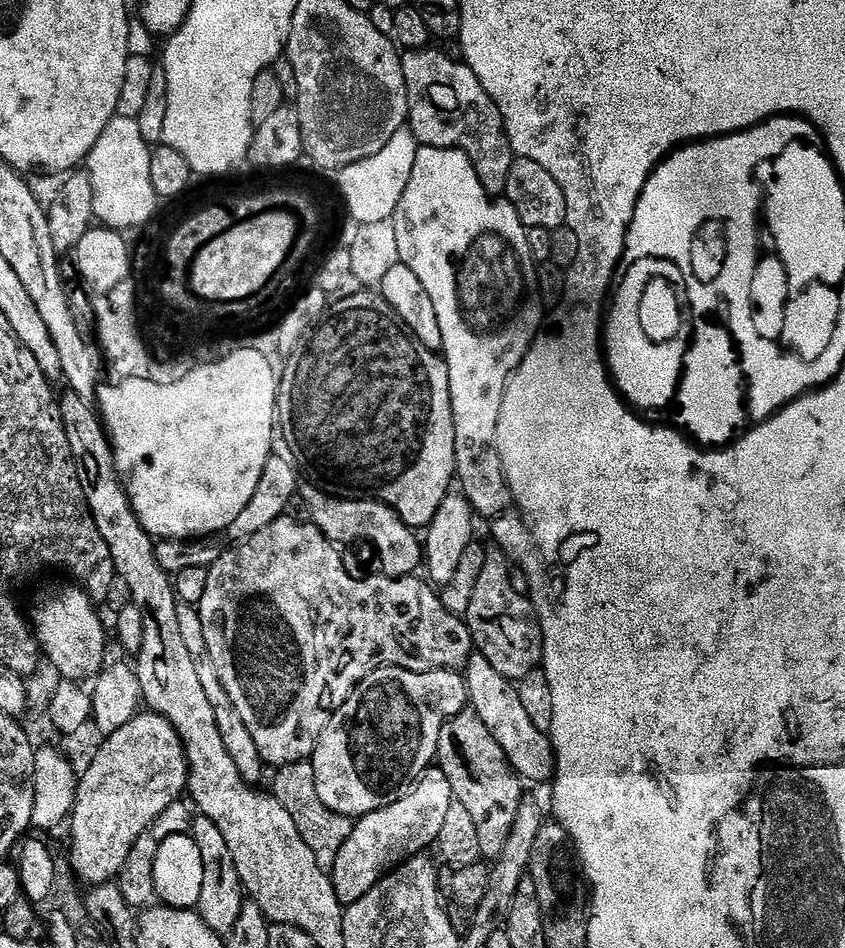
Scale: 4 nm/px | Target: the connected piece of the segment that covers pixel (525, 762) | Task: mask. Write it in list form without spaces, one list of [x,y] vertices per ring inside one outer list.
[[[479,654],[469,660],[466,679],[470,707],[478,714],[478,718],[482,718],[482,722],[486,722],[486,730],[494,734],[516,775],[524,782],[533,780],[536,784],[547,785],[556,775],[556,752],[552,748],[549,733],[530,722],[530,714],[526,714],[526,706],[522,706],[520,701],[519,687],[498,674],[488,657]]]

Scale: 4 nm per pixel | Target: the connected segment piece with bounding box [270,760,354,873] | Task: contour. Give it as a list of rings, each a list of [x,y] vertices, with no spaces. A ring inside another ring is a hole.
[[[308,760],[281,764],[275,772],[276,777],[272,780],[272,788],[270,787],[271,795],[275,796],[278,802],[282,802],[286,814],[294,818],[294,826],[298,826],[298,834],[302,834],[302,842],[310,846],[310,854],[314,854],[314,862],[318,862],[322,871],[331,873],[334,862],[338,858],[338,850],[346,846],[346,838],[350,838],[352,833],[353,817],[343,816],[330,810],[330,806],[326,806],[326,802],[318,798],[314,766]]]

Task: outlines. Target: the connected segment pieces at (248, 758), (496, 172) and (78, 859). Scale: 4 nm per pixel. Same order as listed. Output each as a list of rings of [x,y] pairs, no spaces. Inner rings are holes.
[[[178,603],[178,627],[182,629],[182,639],[186,642],[186,650],[190,650],[190,658],[194,658],[194,670],[198,673],[198,682],[202,682],[202,691],[206,693],[210,706],[214,706],[214,718],[218,718],[218,734],[222,734],[226,754],[234,758],[234,766],[238,766],[238,774],[242,774],[247,784],[259,785],[266,771],[265,762],[258,754],[258,746],[254,746],[254,738],[250,738],[250,730],[246,730],[246,722],[242,722],[242,714],[234,710],[234,702],[230,702],[230,694],[226,694],[226,686],[222,686],[218,670],[214,670],[214,662],[206,650],[206,634],[202,634],[202,618],[197,605]]]
[[[436,46],[408,50],[402,56],[402,70],[408,91],[408,124],[425,148],[457,148],[472,160],[482,186],[493,198],[503,197],[512,169],[514,153],[498,106],[486,94],[471,63],[459,64]]]
[[[144,710],[120,730],[105,736],[104,745],[91,763],[90,770],[79,777],[76,786],[76,804],[70,817],[70,825],[72,824],[70,859],[77,881],[84,886],[115,881],[116,875],[122,870],[122,862],[126,862],[130,849],[134,847],[134,842],[138,842],[138,838],[142,838],[142,834],[151,829],[152,823],[170,805],[177,803],[185,795],[187,786],[188,759],[184,753],[184,743],[176,733],[175,726],[165,716]]]

